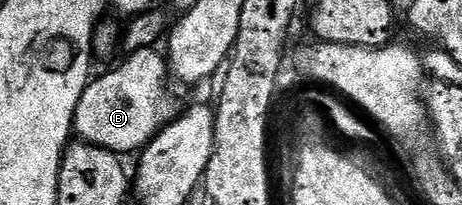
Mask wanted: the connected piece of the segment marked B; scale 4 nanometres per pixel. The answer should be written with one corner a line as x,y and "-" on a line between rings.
141,48
139,52
131,52
124,64
115,72
106,72
102,77
91,79
86,85
84,94
80,98
80,106
76,106
74,115
73,135
79,141
95,144
97,148
107,148
110,152
125,154
137,153
146,147
155,136
175,119
174,100
170,97
168,80
168,60
154,48

